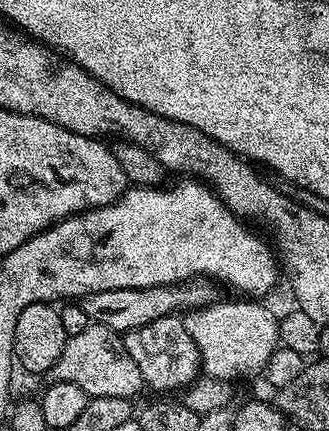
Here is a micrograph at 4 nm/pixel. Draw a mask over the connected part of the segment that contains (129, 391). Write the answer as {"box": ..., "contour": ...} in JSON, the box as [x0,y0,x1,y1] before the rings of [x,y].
{"box":[51,323,146,399],"contour":[[[92,323],[87,327],[87,331],[74,337],[66,337],[63,355],[59,355],[51,371],[51,377],[53,381],[75,383],[75,387],[83,387],[88,397],[133,399],[140,389],[146,388],[143,375],[139,375],[139,367],[135,364],[135,359],[127,355],[122,334]]]}

